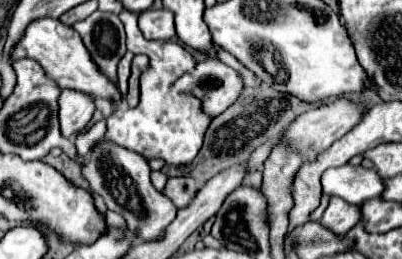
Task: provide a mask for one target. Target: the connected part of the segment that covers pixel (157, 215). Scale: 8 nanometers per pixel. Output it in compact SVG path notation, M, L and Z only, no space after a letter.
M105 140L93 148L91 156L87 156L87 164L83 166L83 176L89 180L91 190L101 194L107 208L121 214L129 230L141 240L155 240L155 236L163 236L163 228L167 228L167 224L171 224L177 216L175 204L151 184L149 172L149 164L143 156Z

